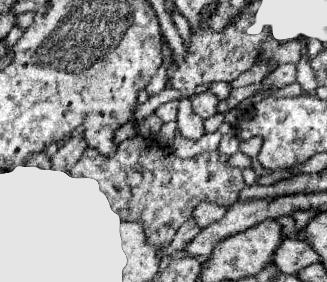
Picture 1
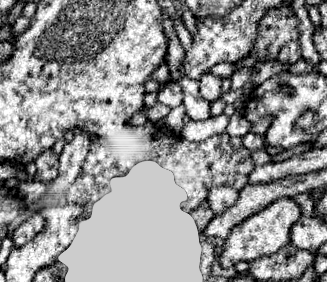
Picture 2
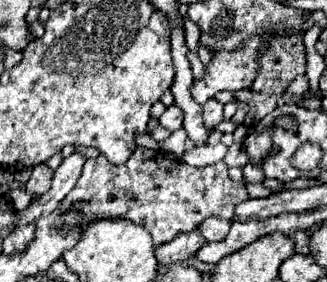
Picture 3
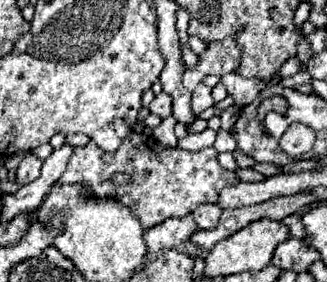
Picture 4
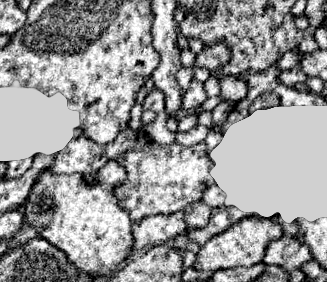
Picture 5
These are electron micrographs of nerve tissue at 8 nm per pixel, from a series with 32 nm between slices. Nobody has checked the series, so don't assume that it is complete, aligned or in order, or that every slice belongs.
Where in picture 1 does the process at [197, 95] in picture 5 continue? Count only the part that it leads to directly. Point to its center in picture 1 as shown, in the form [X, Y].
[206, 105]

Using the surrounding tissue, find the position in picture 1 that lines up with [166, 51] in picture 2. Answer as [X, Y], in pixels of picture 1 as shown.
[162, 66]

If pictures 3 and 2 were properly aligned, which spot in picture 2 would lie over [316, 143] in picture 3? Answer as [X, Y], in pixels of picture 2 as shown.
[315, 106]

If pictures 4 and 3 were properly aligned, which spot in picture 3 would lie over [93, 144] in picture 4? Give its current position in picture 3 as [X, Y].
[103, 157]

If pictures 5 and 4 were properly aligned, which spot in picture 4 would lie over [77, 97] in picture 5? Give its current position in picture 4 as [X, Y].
[85, 104]

